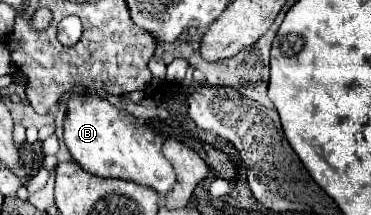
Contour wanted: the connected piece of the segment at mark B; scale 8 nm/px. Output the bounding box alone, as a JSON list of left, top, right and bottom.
[64,95,176,197]

